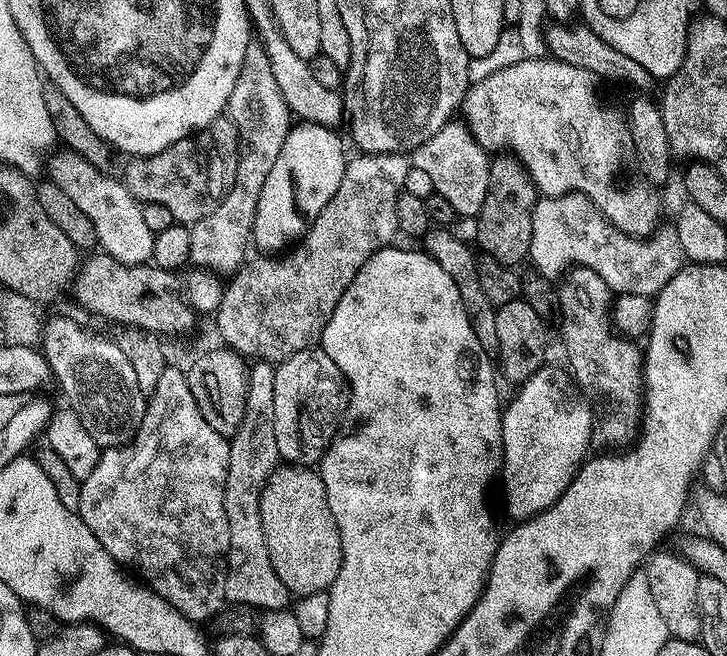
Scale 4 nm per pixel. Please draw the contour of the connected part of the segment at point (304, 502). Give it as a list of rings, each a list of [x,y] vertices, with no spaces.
[[[304,466],[277,467],[268,479],[268,485],[262,490],[262,530],[266,534],[266,546],[270,550],[274,571],[278,578],[282,578],[293,597],[327,592],[331,588],[342,566],[342,542],[338,526],[334,522],[334,514],[330,514],[326,486],[319,471],[309,470]]]

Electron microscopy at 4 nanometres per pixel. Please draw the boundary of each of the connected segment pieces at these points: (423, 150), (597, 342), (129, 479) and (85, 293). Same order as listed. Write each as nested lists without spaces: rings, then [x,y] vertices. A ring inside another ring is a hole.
[[[456,123],[444,124],[442,130],[438,130],[438,134],[434,134],[432,140],[418,146],[410,156],[415,161],[414,167],[423,170],[434,182],[435,195],[446,198],[446,202],[450,202],[450,206],[454,206],[457,217],[472,216],[471,218],[476,218],[479,217],[482,210],[482,202],[486,202],[486,186],[490,182],[488,173],[490,156],[472,136],[472,130],[467,123]],[[463,160],[468,163],[468,168],[464,168]]]
[[[569,267],[558,280],[560,289],[556,292],[556,304],[560,307],[560,344],[564,347],[566,367],[572,373],[572,379],[585,393],[593,392],[596,396],[604,396],[608,403],[608,413],[599,417],[594,432],[600,436],[608,446],[624,446],[633,439],[642,422],[642,369],[644,358],[641,349],[633,341],[615,334],[610,321],[610,309],[614,293],[606,282],[594,272],[584,267]]]
[[[167,366],[158,378],[158,386],[147,397],[144,406],[144,422],[138,431],[127,442],[101,451],[98,466],[94,466],[94,474],[86,478],[80,486],[80,516],[90,526],[94,538],[102,542],[104,549],[116,559],[116,563],[131,570],[147,587],[158,593],[174,610],[178,610],[190,621],[201,622],[219,614],[226,608],[226,574],[228,573],[228,547],[230,546],[230,530],[226,522],[226,506],[224,505],[224,487],[226,486],[226,470],[230,462],[230,443],[222,434],[210,427],[210,422],[202,418],[202,410],[198,410],[198,402],[194,402],[194,394],[190,394],[188,377],[177,369]]]
[[[99,254],[88,265],[79,269],[74,281],[74,293],[80,304],[96,316],[105,316],[108,320],[118,320],[118,324],[130,328],[141,328],[155,332],[161,338],[180,338],[196,324],[197,311],[186,299],[182,291],[182,280],[176,272],[167,272],[155,266],[127,266],[118,263],[113,256]]]

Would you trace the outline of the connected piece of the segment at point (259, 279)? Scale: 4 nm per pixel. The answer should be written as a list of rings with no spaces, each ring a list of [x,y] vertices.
[[[356,154],[344,166],[342,182],[338,190],[334,190],[334,198],[322,206],[322,214],[312,220],[312,224],[304,231],[303,236],[287,250],[277,256],[261,256],[241,265],[233,273],[232,282],[225,285],[223,298],[218,311],[214,314],[221,340],[231,350],[245,358],[261,360],[272,364],[280,363],[294,354],[307,348],[315,348],[320,343],[326,330],[326,322],[330,322],[330,314],[334,314],[334,306],[338,306],[338,298],[346,294],[346,286],[354,282],[354,274],[362,270],[362,266],[378,250],[389,247],[398,236],[398,198],[404,191],[406,174],[410,167],[407,155],[370,156]]]

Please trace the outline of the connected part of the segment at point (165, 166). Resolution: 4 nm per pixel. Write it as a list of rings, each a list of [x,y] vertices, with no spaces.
[[[227,115],[199,132],[166,146],[153,156],[134,156],[124,165],[122,183],[141,205],[158,203],[173,214],[175,223],[191,226],[219,206],[234,186],[240,161],[240,132]]]

